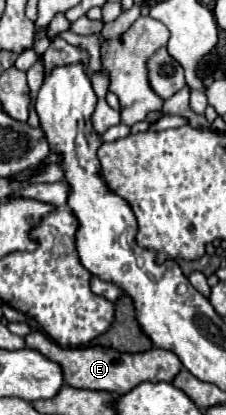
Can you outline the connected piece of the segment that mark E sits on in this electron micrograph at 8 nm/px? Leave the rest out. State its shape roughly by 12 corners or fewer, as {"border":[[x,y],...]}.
{"border":[[43,332],[27,348],[65,370],[73,388],[117,396],[141,382],[173,382],[183,364],[171,350],[125,354],[63,348]]}

